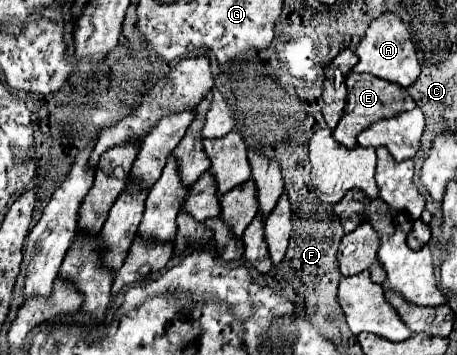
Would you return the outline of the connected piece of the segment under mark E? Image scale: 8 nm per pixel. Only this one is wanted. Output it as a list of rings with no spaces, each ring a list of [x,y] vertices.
[[[350,73],[346,77],[346,87],[348,87],[348,103],[346,103],[344,115],[338,121],[338,127],[332,131],[332,135],[338,143],[342,143],[344,147],[350,147],[350,149],[356,145],[358,133],[364,131],[366,127],[370,127],[372,123],[376,123],[380,119],[396,117],[398,113],[404,113],[404,111],[410,111],[416,107],[416,103],[410,99],[406,89],[402,89],[396,83],[384,81],[380,77],[368,75],[368,73]]]

